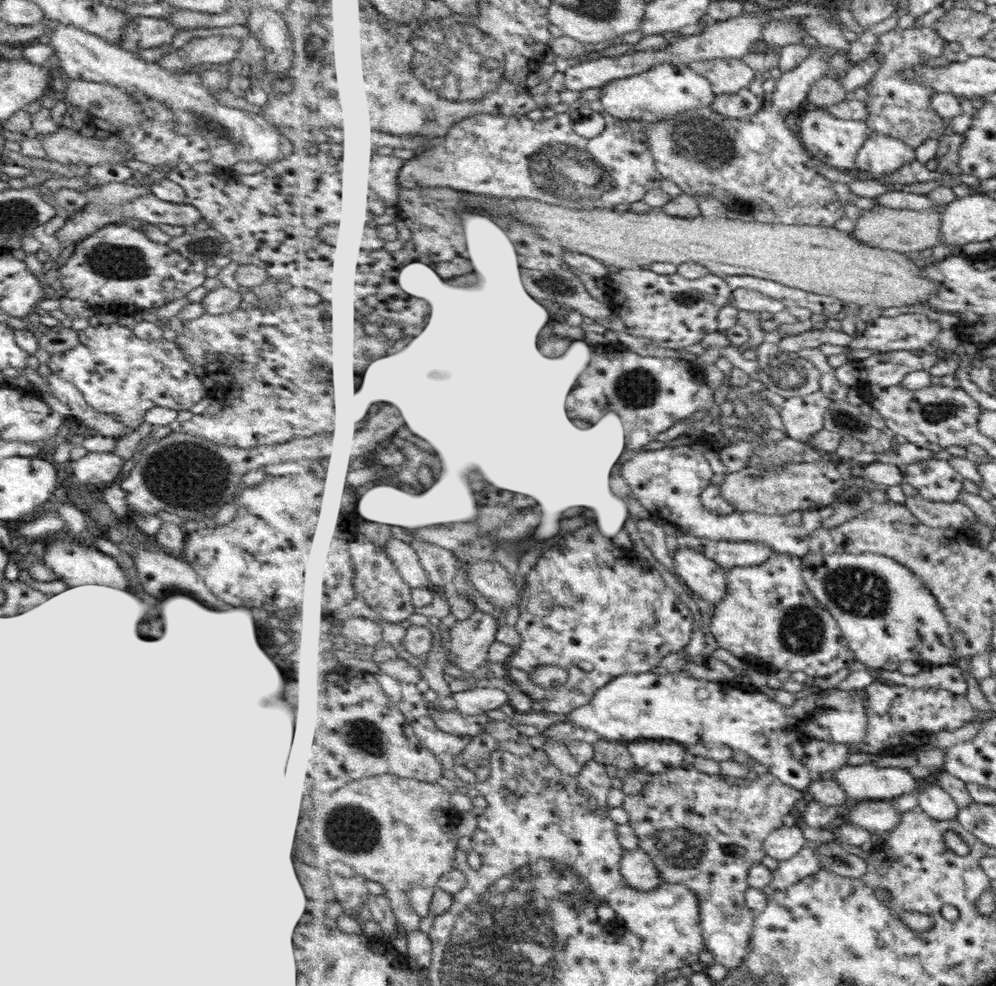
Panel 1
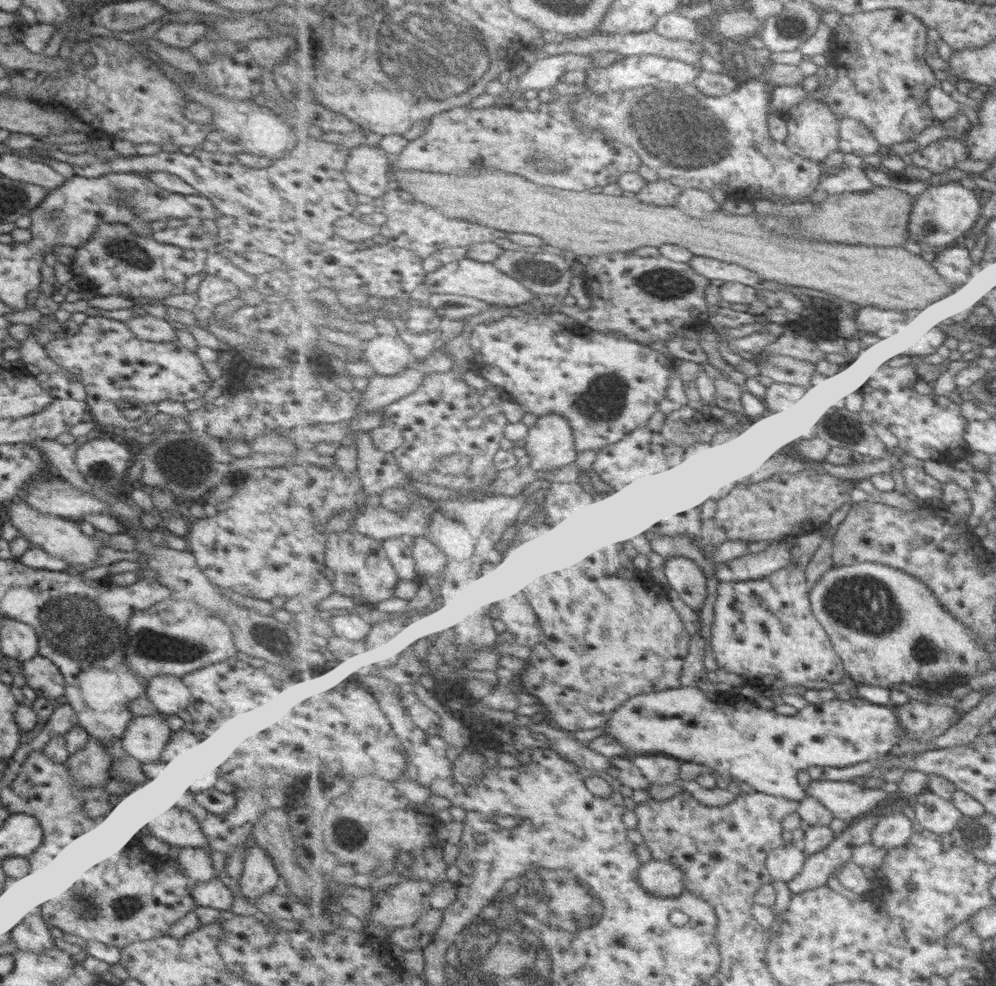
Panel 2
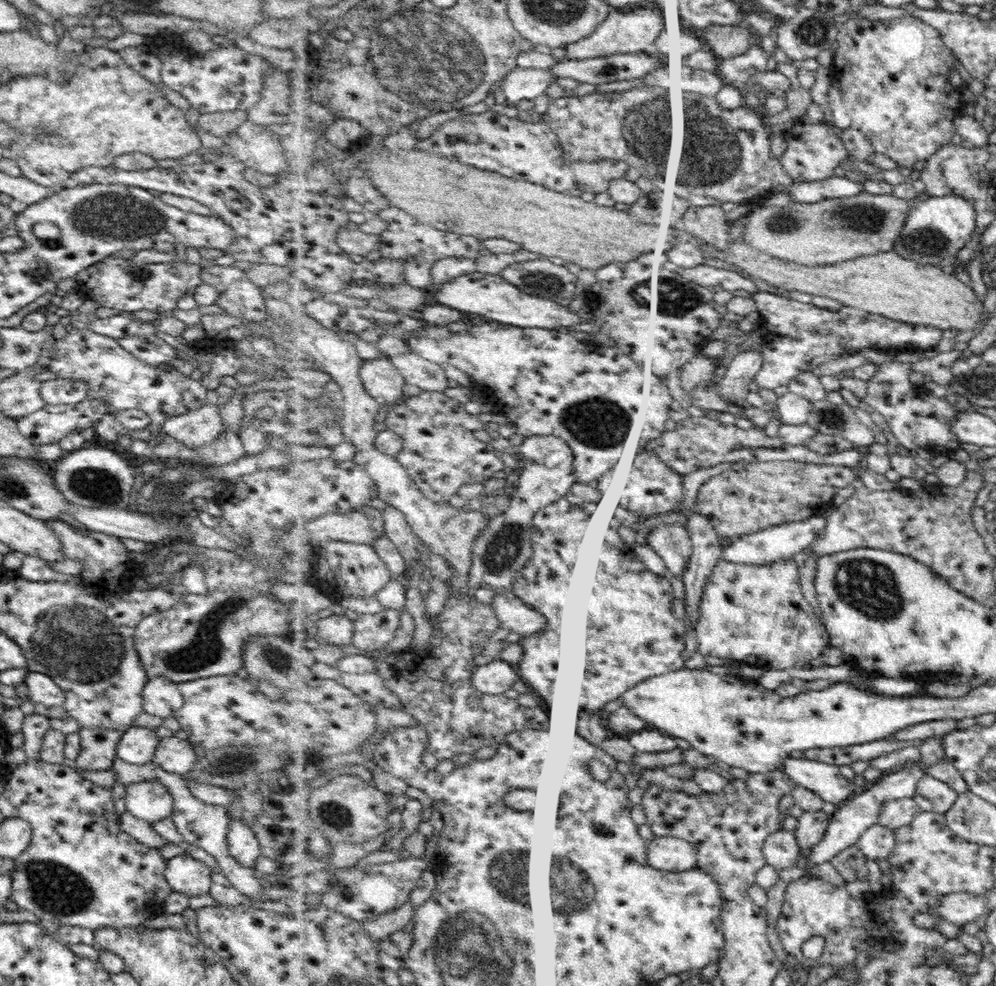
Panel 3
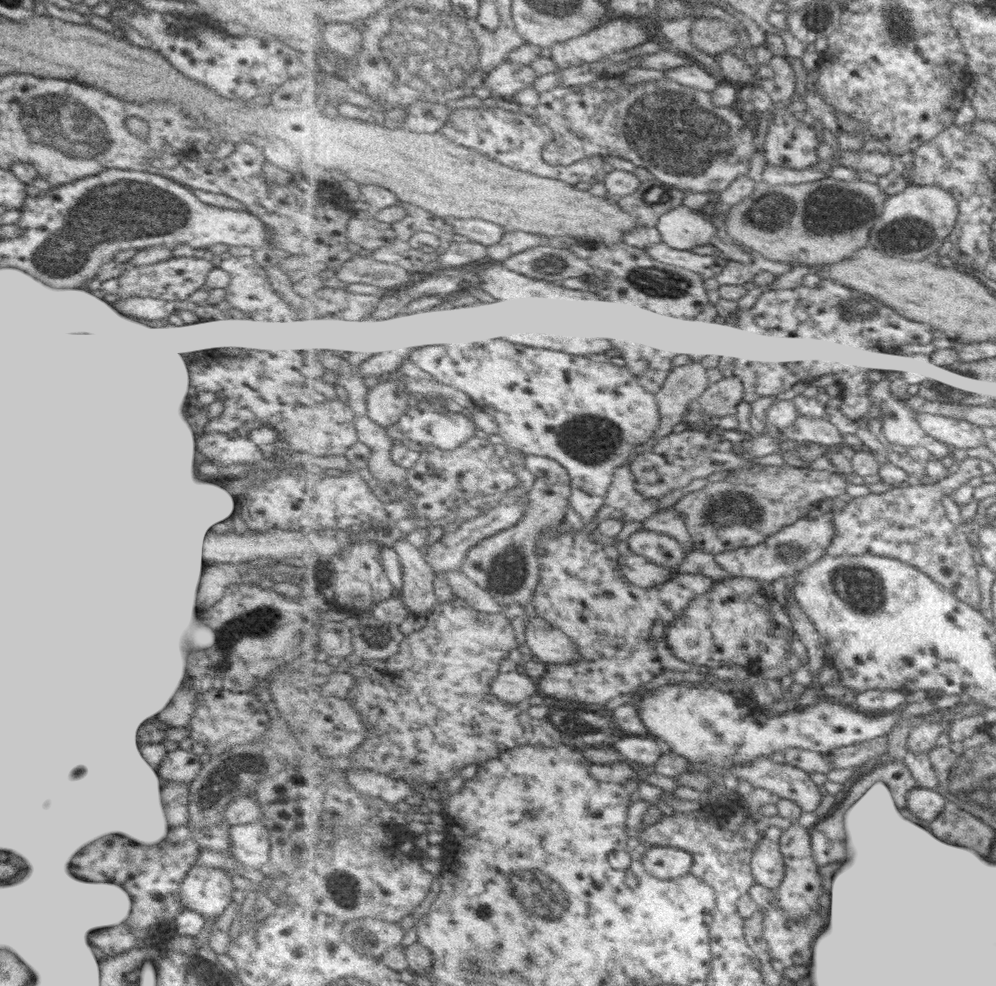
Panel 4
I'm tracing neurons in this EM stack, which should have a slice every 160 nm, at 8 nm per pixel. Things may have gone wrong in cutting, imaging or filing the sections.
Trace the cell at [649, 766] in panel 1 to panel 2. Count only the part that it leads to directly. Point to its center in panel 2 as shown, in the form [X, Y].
[660, 770]

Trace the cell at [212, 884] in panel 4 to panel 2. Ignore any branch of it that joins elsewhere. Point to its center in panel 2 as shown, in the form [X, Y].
[213, 894]

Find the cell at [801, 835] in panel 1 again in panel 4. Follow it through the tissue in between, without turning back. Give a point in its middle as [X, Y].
[768, 863]

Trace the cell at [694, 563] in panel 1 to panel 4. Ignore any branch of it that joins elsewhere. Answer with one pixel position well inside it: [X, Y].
[666, 551]

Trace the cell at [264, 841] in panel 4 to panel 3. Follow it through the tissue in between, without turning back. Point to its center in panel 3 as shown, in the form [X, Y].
[243, 848]

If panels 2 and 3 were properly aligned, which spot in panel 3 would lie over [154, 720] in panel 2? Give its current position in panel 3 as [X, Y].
[149, 732]

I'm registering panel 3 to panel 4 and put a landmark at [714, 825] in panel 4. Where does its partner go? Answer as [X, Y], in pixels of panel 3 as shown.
[725, 814]

